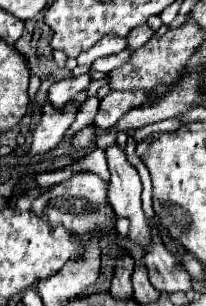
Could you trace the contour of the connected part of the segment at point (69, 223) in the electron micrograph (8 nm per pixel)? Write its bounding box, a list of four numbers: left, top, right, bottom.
[33,173,117,243]

